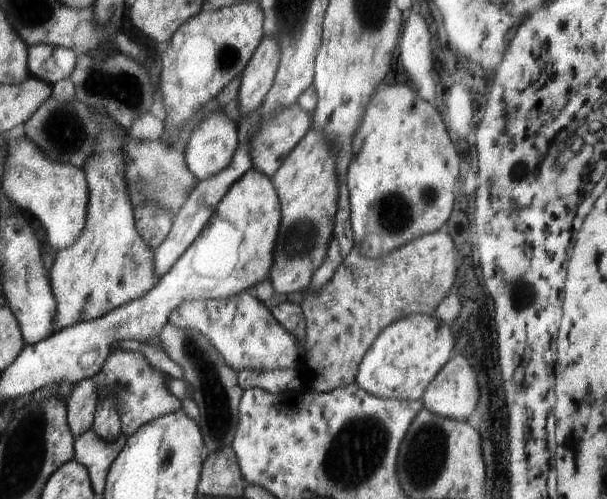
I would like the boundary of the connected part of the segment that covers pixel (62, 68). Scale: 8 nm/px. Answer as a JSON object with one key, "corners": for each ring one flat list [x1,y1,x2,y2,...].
{"corners":[[49,44,28,46,28,73,53,86,62,79,70,77,78,55,69,48]]}

